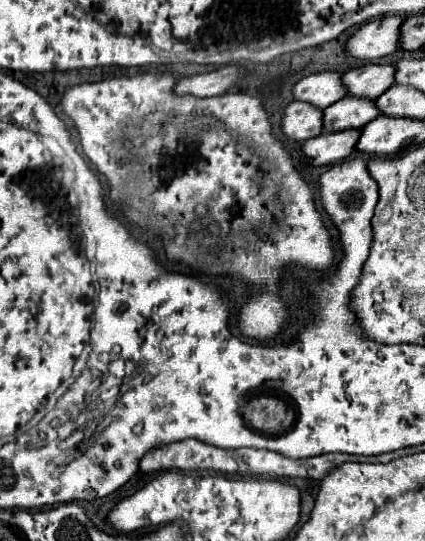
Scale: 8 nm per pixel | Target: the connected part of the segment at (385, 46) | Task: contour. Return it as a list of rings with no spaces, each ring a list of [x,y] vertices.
[[[387,16],[371,20],[361,26],[343,46],[343,54],[355,60],[377,60],[397,50],[395,38],[399,38],[401,16]]]

